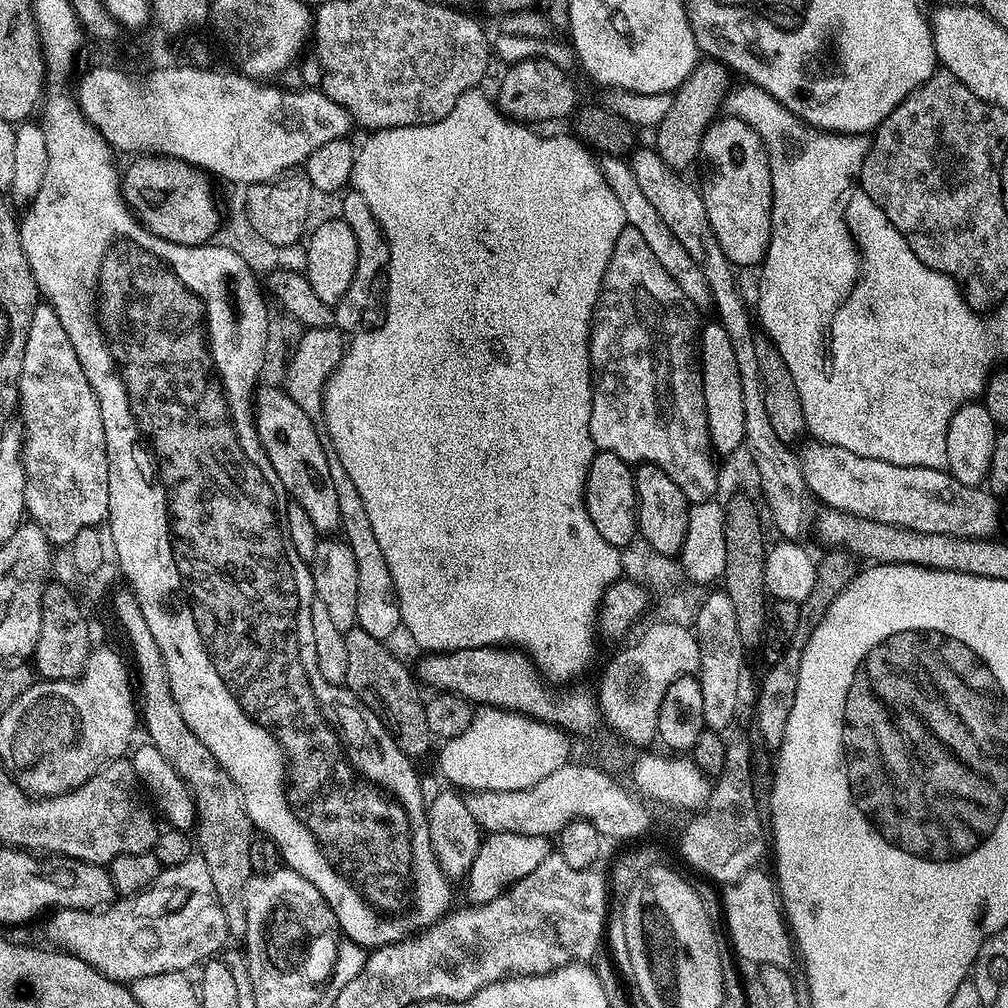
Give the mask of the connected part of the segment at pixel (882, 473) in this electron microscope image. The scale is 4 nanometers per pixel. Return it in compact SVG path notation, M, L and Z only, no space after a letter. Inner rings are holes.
M811 442L798 448L800 469L809 493L821 500L821 505L837 508L840 512L850 512L855 516L870 518L874 522L886 522L926 534L950 534L951 536L973 536L975 540L992 538L1000 528L1001 501L988 491L987 487L971 488L962 486L942 468L923 468L922 466L898 466L882 462L878 458L866 458L846 450L842 446Z

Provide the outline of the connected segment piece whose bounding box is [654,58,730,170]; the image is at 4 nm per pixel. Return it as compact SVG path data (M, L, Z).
M704 58L697 63L695 70L686 78L686 82L682 82L682 86L676 89L666 118L662 119L654 132L656 153L662 158L662 162L666 162L668 168L673 170L688 168L695 160L701 159L700 143L704 131L717 119L724 99L730 92L728 76L730 77L729 69L723 64L711 58Z

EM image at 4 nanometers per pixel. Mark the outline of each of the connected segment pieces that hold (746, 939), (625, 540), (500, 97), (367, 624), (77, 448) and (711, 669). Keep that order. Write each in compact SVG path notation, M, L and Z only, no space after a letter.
M760 871L742 874L742 878L723 889L722 920L728 923L728 932L732 935L733 946L736 947L735 955L741 961L749 960L753 966L769 964L791 969L792 956L794 960L794 937L786 923L778 885L769 873L767 876Z
M597 451L590 462L590 470L584 487L584 505L590 514L590 522L610 542L613 550L621 550L638 536L636 523L636 477L631 463L613 452Z
M547 58L520 61L507 69L504 81L500 84L500 93L494 96L500 111L509 120L517 121L525 126L540 126L547 120L560 120L563 116L571 117L577 107L578 99L572 93L566 77L560 73L556 64Z
M331 450L326 454L326 463L330 465L330 479L334 482L334 491L338 493L338 514L340 515L340 532L343 539L350 546L354 554L354 563L358 566L358 614L356 623L359 628L366 630L366 634L379 634L388 638L391 632L401 631L400 623L400 603L398 594L394 590L394 578L390 578L390 566L386 566L386 557L382 554L382 549L378 547L378 537L374 535L374 530L370 527L370 518L366 515L366 506L362 506L362 498L358 494L358 489L354 487L354 482L350 482L350 474L342 470L342 462L338 462L338 454Z
M47 302L37 303L32 311L22 358L18 420L19 416L22 425L20 458L26 474L24 507L27 515L31 523L42 530L49 544L71 545L76 534L107 521L110 502L108 451L98 398L86 378L86 370L82 370L82 362L78 362L78 354L74 354L74 346L70 346L70 338L66 338L66 330L62 330L62 322L58 322L58 314Z
M722 590L712 592L699 601L694 621L696 641L700 647L698 679L702 686L702 718L707 731L727 733L736 707L740 704L740 675L744 672L746 651L738 634L738 618L734 618L734 606Z

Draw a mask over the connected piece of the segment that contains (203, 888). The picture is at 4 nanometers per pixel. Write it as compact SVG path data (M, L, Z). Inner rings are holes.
M193 854L189 860L178 866L164 868L159 880L151 888L144 889L136 896L117 899L99 910L61 908L49 916L52 917L49 918L44 932L48 935L47 943L53 949L82 958L82 962L86 962L106 978L121 982L131 982L163 972L187 973L188 968L195 969L201 962L215 957L230 940L226 914L222 914L218 894L214 894L214 882L210 882L210 869L206 867L206 862L199 854ZM179 896L188 896L181 908L176 905Z

